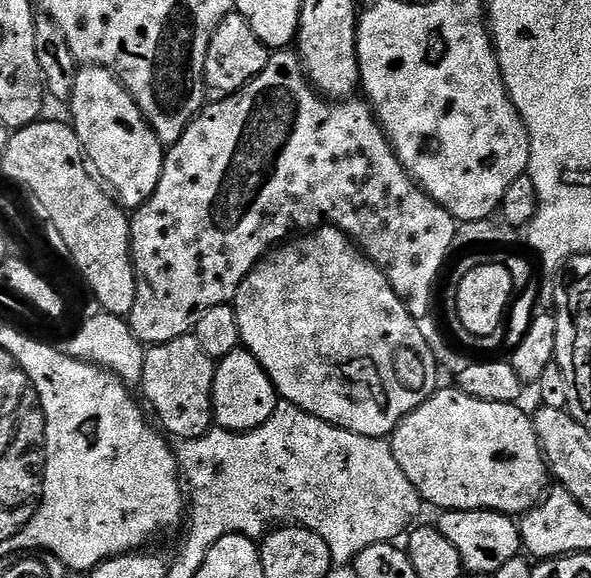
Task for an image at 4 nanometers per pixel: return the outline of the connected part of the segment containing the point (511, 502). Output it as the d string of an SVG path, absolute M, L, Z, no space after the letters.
M456 387L438 388L393 430L391 444L395 463L403 467L403 475L411 479L422 502L429 504L430 501L437 511L489 509L492 513L523 515L545 496L551 474L545 463L545 453L535 435L533 418L528 412L525 414L521 407L517 403L487 403Z

